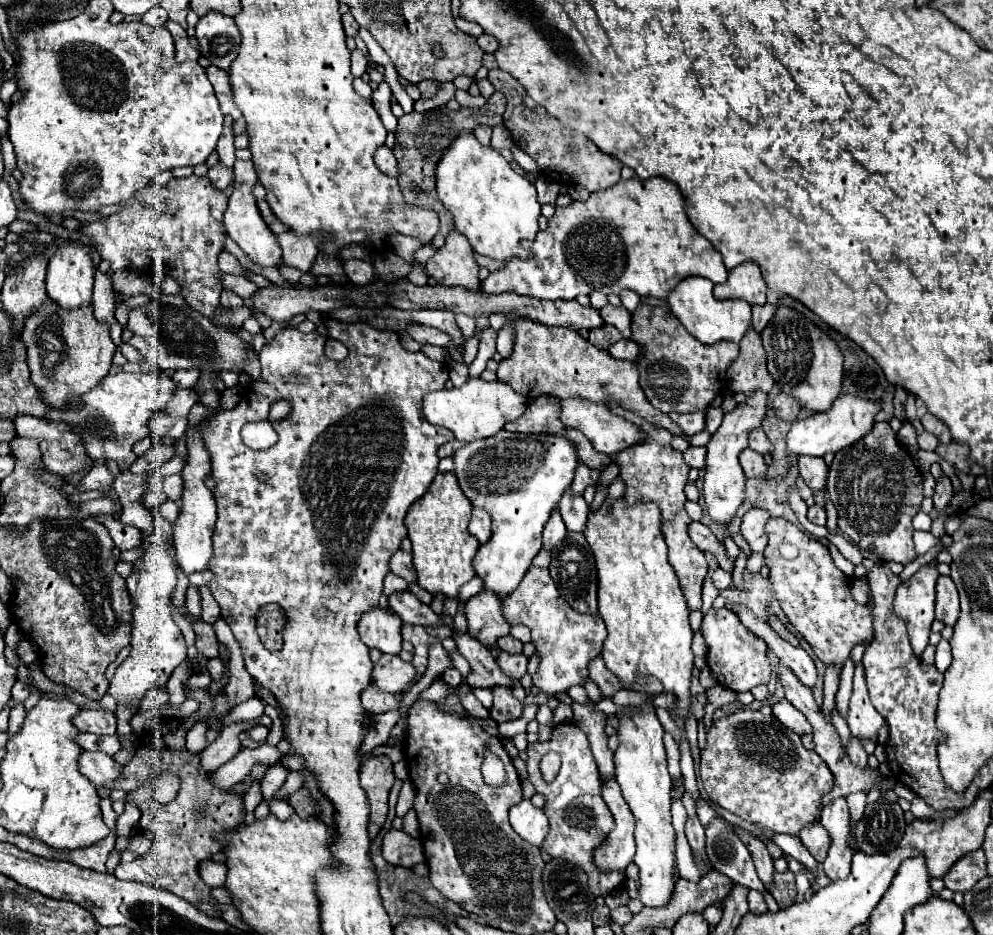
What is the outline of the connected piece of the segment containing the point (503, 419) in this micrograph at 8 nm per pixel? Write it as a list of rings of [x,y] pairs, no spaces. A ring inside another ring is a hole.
[[[468,378],[460,388],[442,388],[442,390],[434,390],[434,392],[426,392],[426,396],[422,398],[422,412],[424,412],[424,418],[434,424],[434,426],[444,426],[448,430],[454,432],[454,436],[462,442],[472,442],[472,440],[482,440],[486,436],[494,436],[498,430],[504,428],[506,422],[518,418],[524,410],[526,410],[526,400],[520,400],[520,396],[508,386],[508,384],[502,384],[498,380],[494,382],[486,382],[482,378]]]

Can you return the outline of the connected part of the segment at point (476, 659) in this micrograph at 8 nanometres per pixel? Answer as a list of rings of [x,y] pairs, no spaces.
[[[454,632],[454,642],[458,652],[470,662],[472,672],[466,678],[466,682],[472,688],[492,688],[494,684],[506,684],[506,686],[514,686],[512,680],[502,674],[502,670],[498,668],[494,656],[490,654],[490,650],[476,640],[474,636],[470,636],[468,632]]]

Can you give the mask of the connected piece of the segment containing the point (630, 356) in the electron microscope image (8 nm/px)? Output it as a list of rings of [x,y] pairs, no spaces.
[[[622,338],[622,340],[618,340],[616,344],[612,344],[612,346],[608,348],[608,352],[610,352],[614,358],[630,360],[630,362],[632,362],[632,360],[636,360],[640,348],[638,348],[638,344],[636,344],[634,340],[626,340],[626,338]]]

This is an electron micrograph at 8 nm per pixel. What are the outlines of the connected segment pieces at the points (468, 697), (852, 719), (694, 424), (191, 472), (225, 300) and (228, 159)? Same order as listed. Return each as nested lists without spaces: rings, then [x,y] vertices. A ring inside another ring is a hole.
[[[460,694],[460,702],[466,712],[476,718],[488,718],[489,711],[478,701],[474,694]]]
[[[862,662],[856,664],[856,674],[854,674],[854,694],[850,698],[850,712],[846,718],[852,736],[856,738],[872,738],[878,734],[878,730],[886,724],[880,712],[870,702],[868,688],[866,688],[866,676],[864,676],[864,666]]]
[[[694,412],[694,414],[682,414],[678,418],[678,426],[684,432],[684,436],[692,436],[698,434],[700,430],[704,430],[704,412]]]
[[[192,428],[186,432],[188,440],[188,462],[182,470],[184,478],[184,494],[182,494],[182,506],[180,516],[174,522],[174,550],[176,550],[176,562],[180,570],[190,576],[194,572],[202,572],[208,568],[208,562],[212,560],[212,532],[216,524],[216,500],[212,492],[204,486],[204,478],[212,472],[210,468],[210,454],[206,452],[202,434],[198,428]]]
[[[223,289],[220,302],[222,306],[226,306],[226,308],[234,308],[234,306],[244,306],[244,300],[240,298],[240,296],[234,296],[229,290]]]
[[[226,116],[224,118],[224,132],[222,132],[222,136],[220,136],[220,140],[218,140],[218,148],[216,148],[216,152],[218,152],[218,156],[220,156],[220,162],[226,166],[226,168],[234,168],[234,162],[236,162],[236,156],[234,156],[234,134],[232,134],[232,118],[230,116]]]

